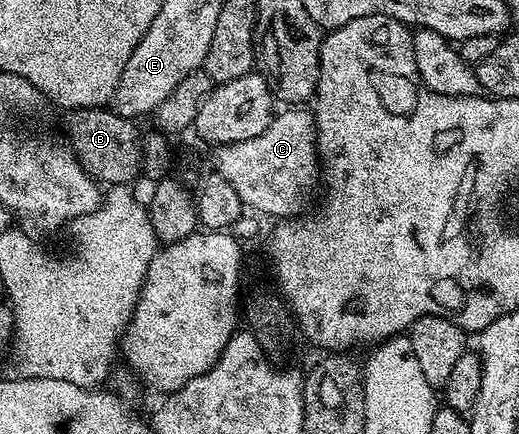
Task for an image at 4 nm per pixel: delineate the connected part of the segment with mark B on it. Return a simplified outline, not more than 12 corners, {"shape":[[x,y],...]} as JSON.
{"shape":[[106,106],[65,113],[80,166],[106,186],[143,167],[138,124]]}

